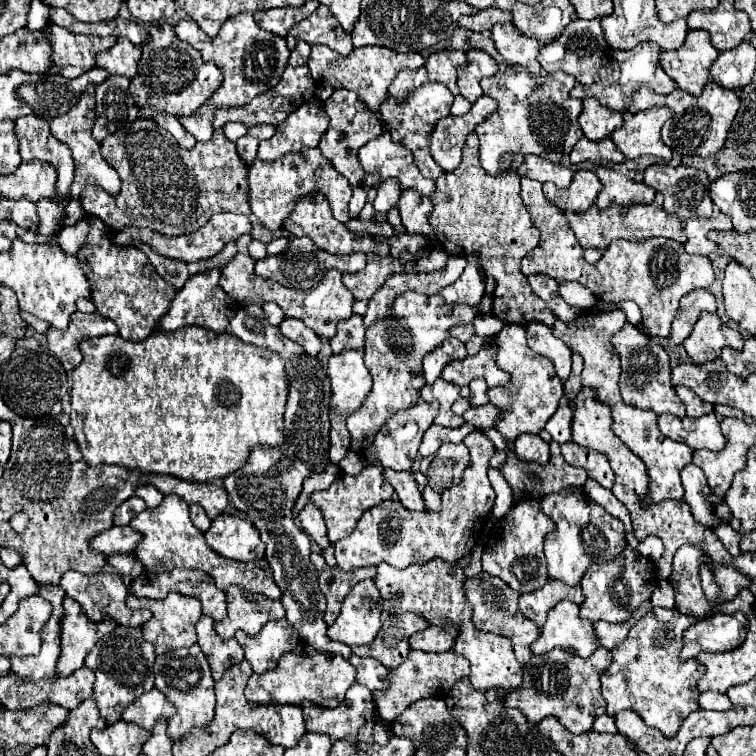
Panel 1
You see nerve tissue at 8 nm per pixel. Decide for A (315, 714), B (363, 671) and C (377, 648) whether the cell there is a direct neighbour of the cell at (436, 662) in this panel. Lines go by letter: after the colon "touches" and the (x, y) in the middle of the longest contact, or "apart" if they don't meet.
A: touches (374, 704)
B: touches (387, 684)
C: touches (402, 661)

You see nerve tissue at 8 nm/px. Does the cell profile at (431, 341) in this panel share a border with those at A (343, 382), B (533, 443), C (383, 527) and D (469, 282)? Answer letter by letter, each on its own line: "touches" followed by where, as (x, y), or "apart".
A: touches (363, 402)
B: apart
C: apart
D: touches (460, 303)

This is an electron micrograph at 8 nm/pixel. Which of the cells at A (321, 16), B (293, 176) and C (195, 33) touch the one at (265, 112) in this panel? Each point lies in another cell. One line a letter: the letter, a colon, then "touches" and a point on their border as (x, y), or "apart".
A: touches (303, 41)
B: apart
C: touches (254, 97)

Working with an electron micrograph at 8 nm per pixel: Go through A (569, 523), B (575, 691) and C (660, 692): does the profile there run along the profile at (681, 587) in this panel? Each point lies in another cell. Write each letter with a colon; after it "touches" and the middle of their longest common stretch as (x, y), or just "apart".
A: apart
B: apart
C: touches (687, 613)

